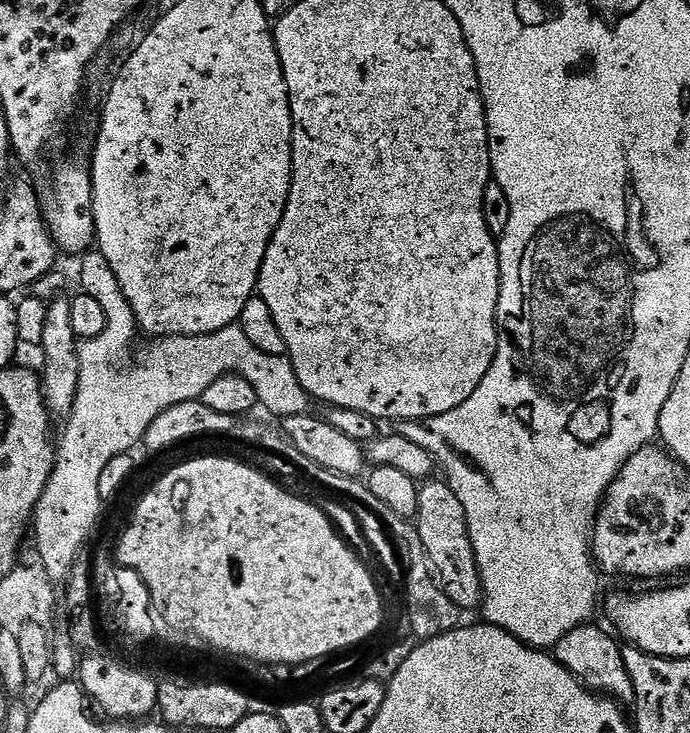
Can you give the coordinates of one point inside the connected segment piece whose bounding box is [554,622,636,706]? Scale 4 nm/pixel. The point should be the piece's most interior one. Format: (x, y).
(596, 658)

